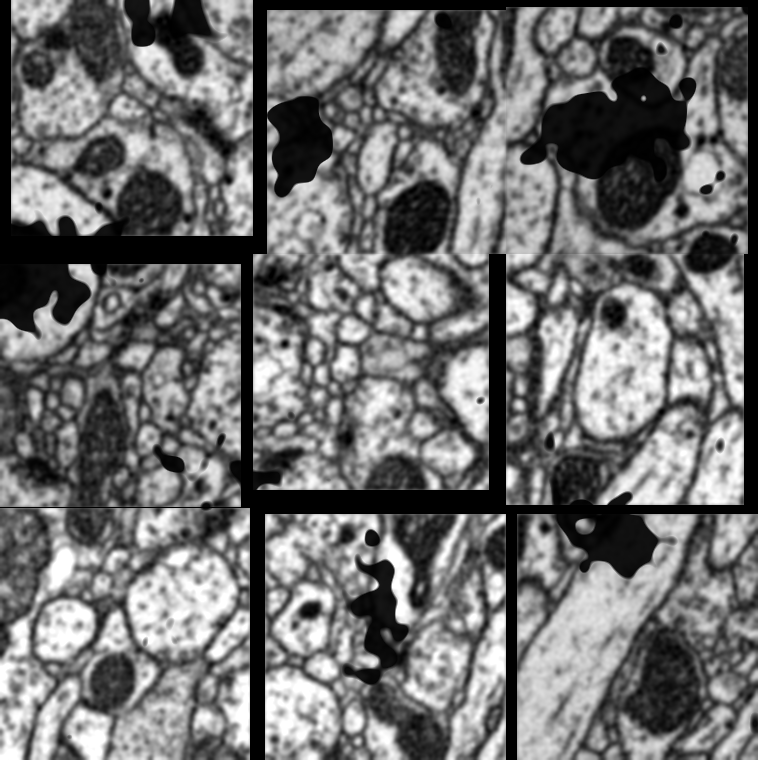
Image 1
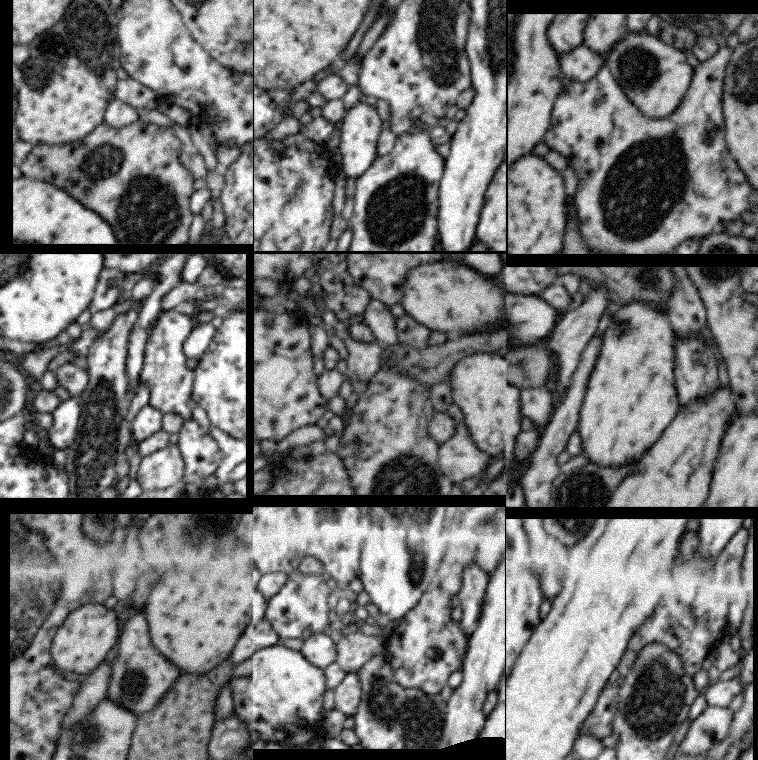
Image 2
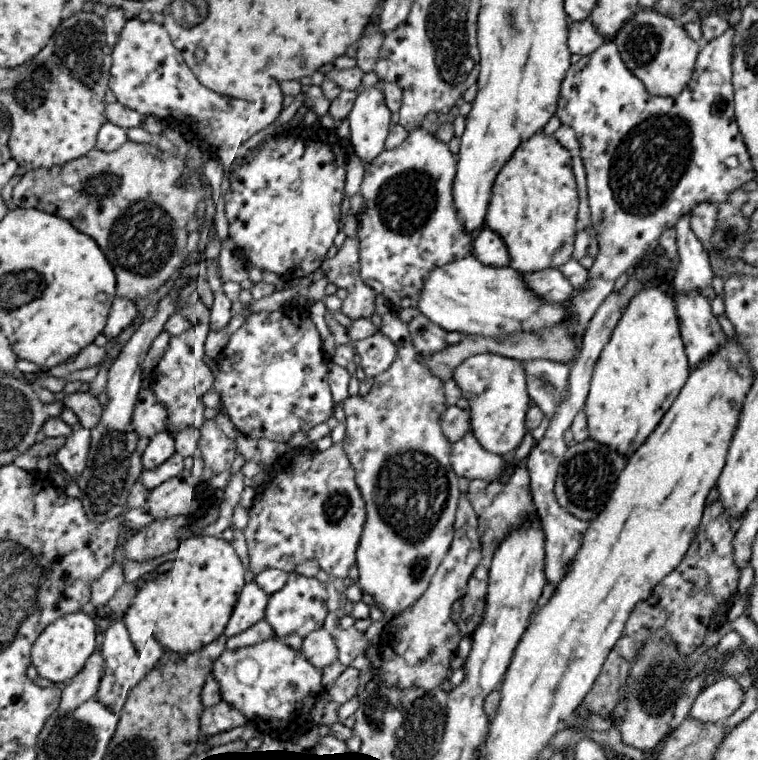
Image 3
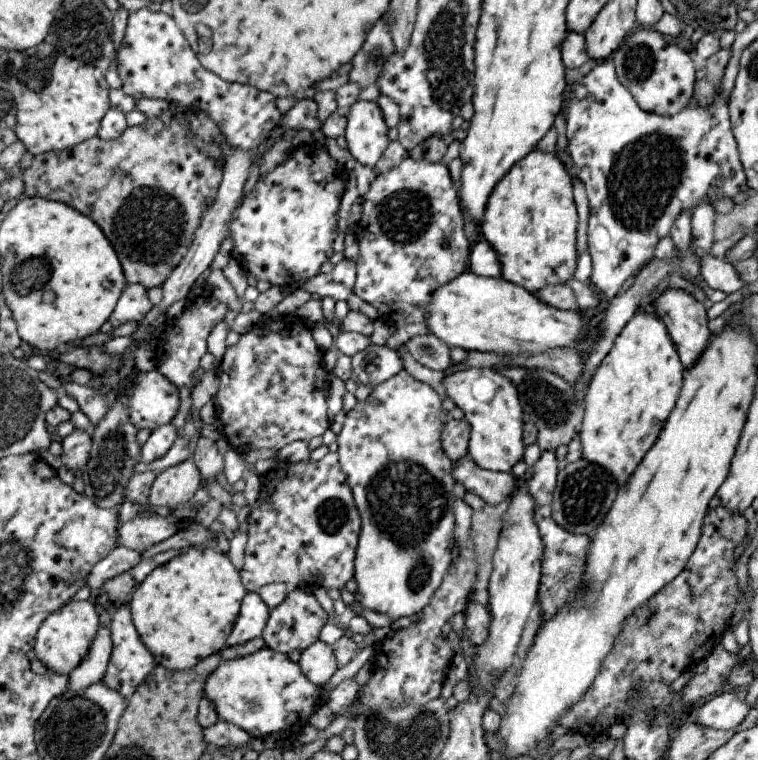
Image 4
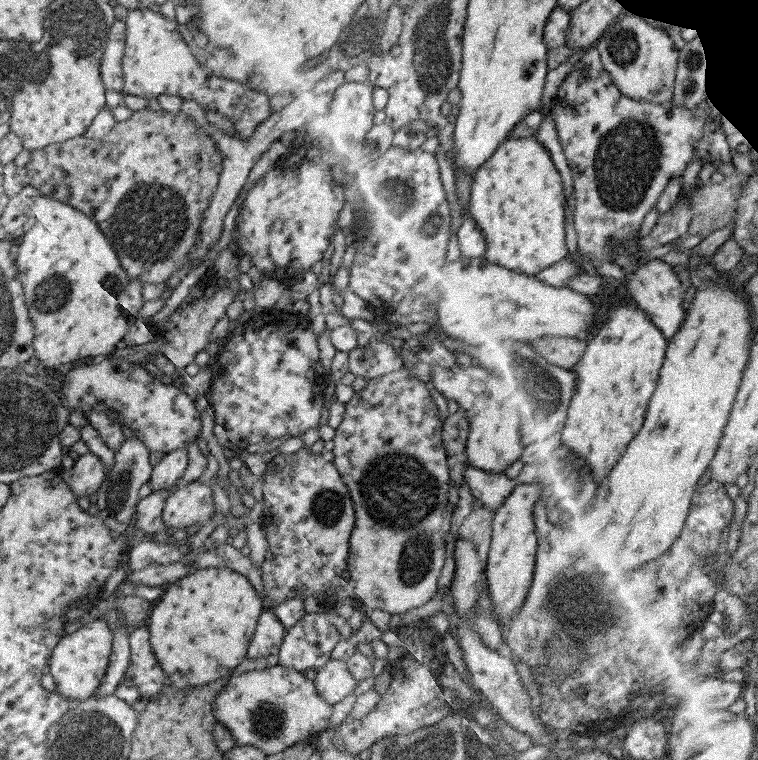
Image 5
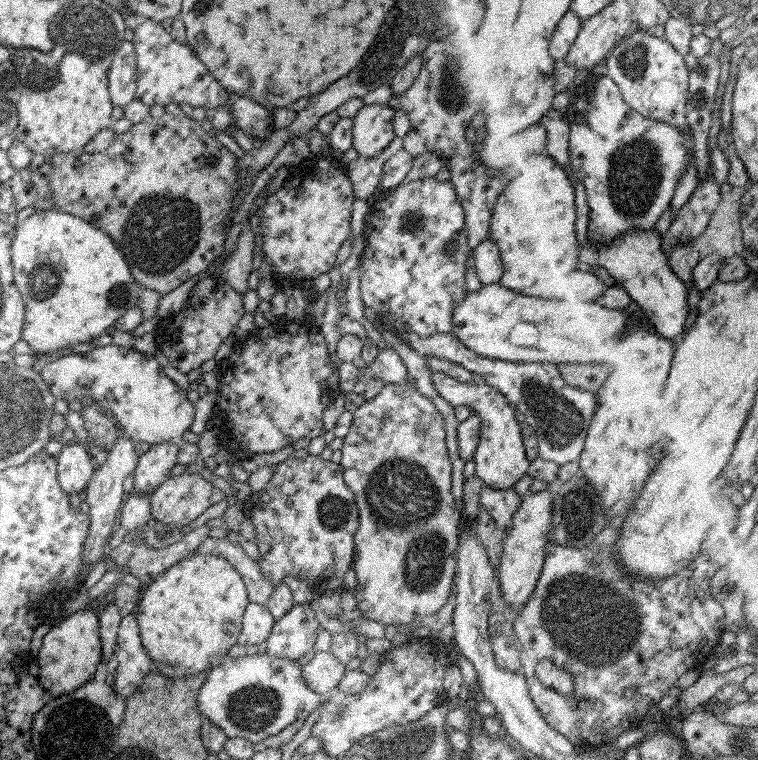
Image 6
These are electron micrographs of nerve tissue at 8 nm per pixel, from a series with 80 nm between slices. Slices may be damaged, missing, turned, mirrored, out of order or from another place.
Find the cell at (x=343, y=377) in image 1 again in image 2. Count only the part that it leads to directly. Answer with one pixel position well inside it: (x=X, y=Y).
(x=363, y=359)

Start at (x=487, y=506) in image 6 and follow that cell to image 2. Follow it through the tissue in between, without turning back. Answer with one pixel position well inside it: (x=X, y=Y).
(x=458, y=459)

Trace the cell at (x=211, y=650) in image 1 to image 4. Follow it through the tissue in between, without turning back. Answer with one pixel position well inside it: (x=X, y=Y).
(x=251, y=619)

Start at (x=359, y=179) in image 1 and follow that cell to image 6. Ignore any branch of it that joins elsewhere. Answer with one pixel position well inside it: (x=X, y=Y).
(x=373, y=126)

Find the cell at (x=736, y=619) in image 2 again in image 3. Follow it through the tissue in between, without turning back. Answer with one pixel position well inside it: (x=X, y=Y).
(x=744, y=535)

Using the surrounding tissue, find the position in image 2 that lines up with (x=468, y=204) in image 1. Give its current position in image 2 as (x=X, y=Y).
(x=448, y=192)

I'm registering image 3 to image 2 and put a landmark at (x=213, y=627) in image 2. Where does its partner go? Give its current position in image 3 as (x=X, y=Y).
(x=200, y=606)

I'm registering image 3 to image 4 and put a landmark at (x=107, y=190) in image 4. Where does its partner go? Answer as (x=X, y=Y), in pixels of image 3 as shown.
(x=104, y=204)

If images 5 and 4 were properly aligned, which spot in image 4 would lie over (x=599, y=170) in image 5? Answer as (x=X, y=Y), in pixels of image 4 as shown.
(x=614, y=188)

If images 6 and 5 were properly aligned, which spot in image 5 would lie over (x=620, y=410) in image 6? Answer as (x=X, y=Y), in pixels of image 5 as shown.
(x=601, y=386)

